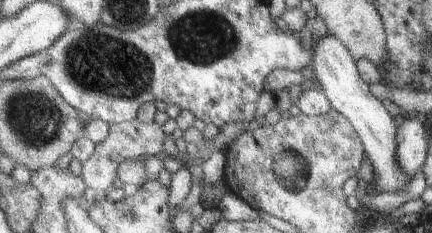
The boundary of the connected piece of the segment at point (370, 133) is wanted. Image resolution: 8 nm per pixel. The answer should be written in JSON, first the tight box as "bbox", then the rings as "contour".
{"bbox":[313,34,410,195],"contour":[[[327,34],[320,38],[313,47],[315,61],[314,74],[323,88],[323,92],[330,100],[331,109],[339,111],[355,127],[359,138],[363,140],[366,157],[372,162],[375,169],[375,182],[368,183],[367,194],[380,194],[392,192],[393,195],[404,190],[410,182],[410,176],[406,176],[396,164],[395,127],[392,114],[386,110],[382,100],[378,100],[370,92],[369,84],[366,84],[356,68],[356,60],[348,52],[338,38]]]}

